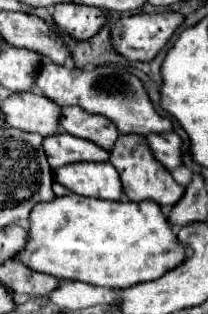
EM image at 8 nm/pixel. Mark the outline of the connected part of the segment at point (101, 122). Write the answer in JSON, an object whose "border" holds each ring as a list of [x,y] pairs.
{"border":[[[76,106],[62,108],[60,126],[64,128],[64,132],[78,136],[78,138],[92,140],[94,144],[102,146],[104,150],[110,150],[112,144],[116,142],[116,138],[120,136],[120,132],[116,132],[116,124],[112,124],[108,118],[92,116]]]}

